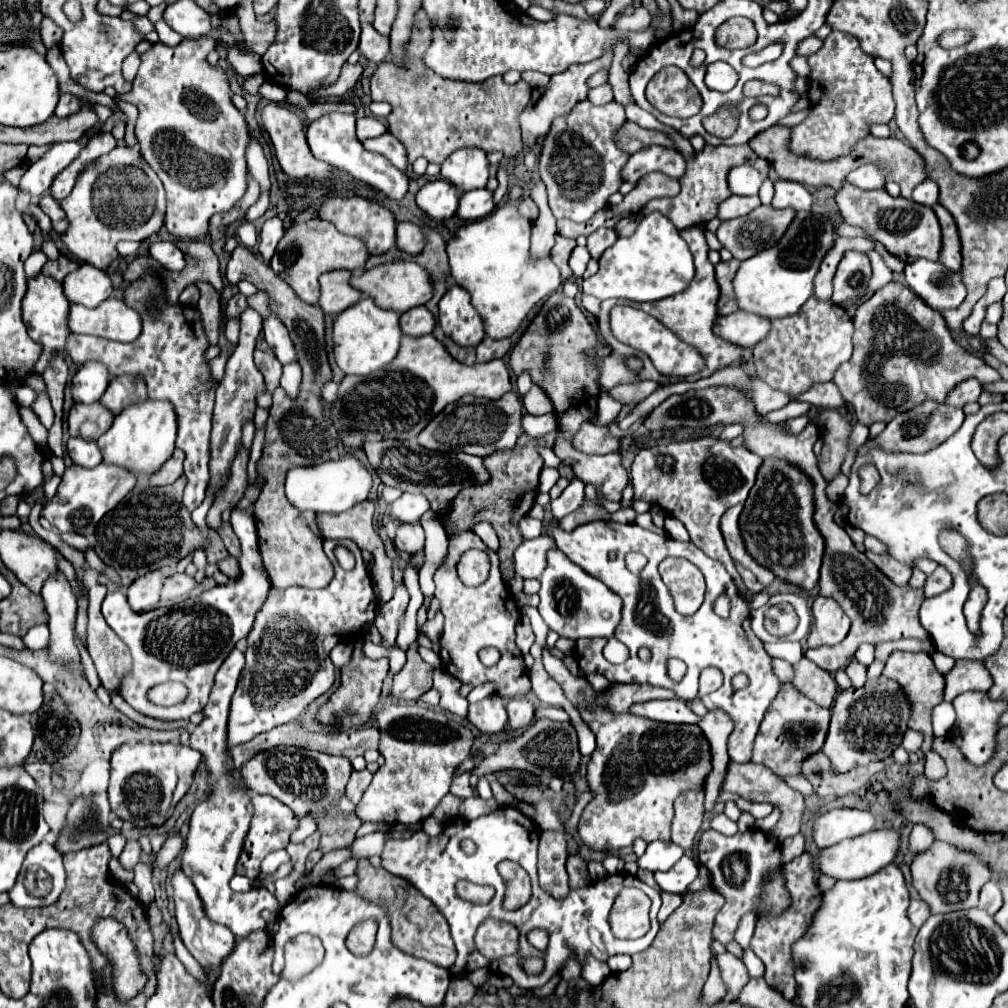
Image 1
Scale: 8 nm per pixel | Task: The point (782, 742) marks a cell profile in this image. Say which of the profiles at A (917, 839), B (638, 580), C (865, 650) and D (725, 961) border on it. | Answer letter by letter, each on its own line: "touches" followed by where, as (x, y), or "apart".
A: apart
B: touches (761, 721)
C: apart
D: apart

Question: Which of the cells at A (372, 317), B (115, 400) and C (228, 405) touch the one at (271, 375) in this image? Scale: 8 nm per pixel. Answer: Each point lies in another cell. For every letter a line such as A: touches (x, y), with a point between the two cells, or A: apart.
A: apart
B: apart
C: touches (259, 370)

